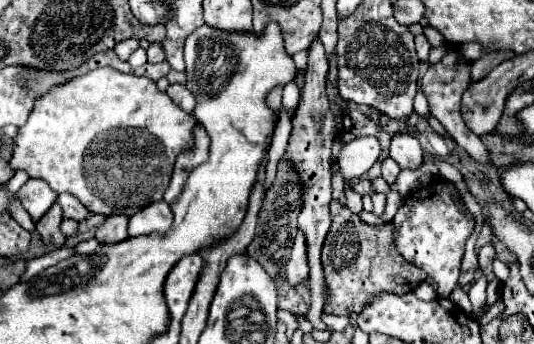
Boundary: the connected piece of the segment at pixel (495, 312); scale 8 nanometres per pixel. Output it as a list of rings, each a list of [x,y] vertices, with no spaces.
[[[502,300],[497,301],[495,304],[488,307],[487,312],[478,320],[478,323],[482,326],[489,323],[494,318],[498,317],[505,308]]]

